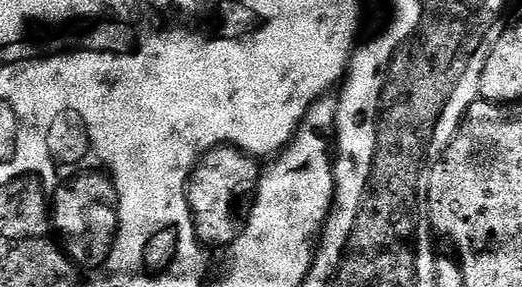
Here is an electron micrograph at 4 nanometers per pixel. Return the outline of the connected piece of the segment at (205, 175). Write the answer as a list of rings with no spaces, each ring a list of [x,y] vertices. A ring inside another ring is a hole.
[[[232,145],[211,148],[197,160],[188,176],[186,190],[195,233],[202,244],[224,248],[240,236],[240,222],[237,222],[234,214],[234,200],[238,195],[253,193],[259,187],[261,175],[261,163]]]

